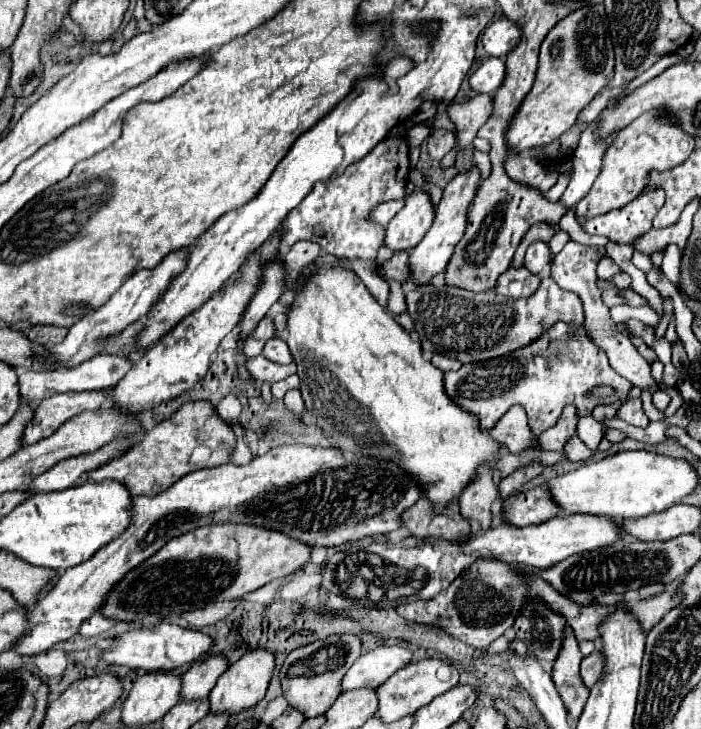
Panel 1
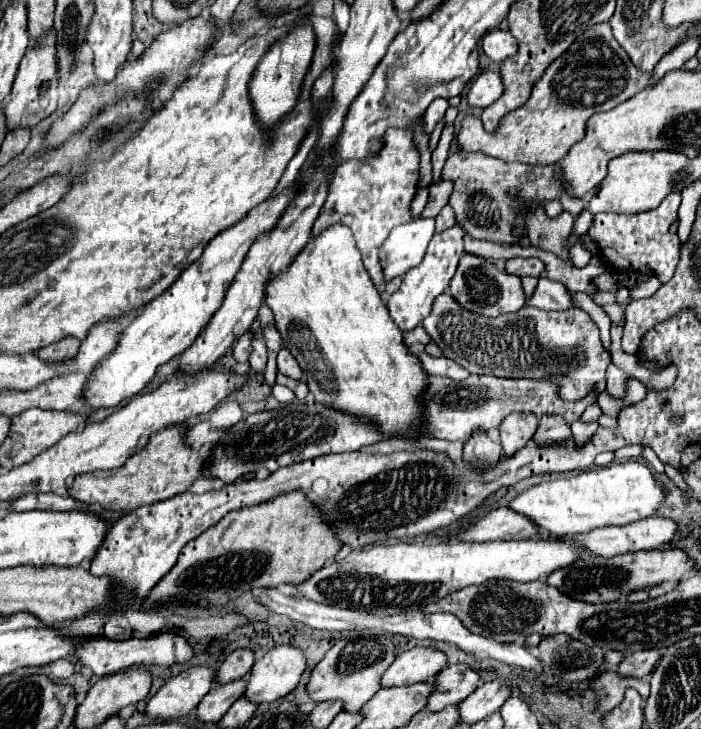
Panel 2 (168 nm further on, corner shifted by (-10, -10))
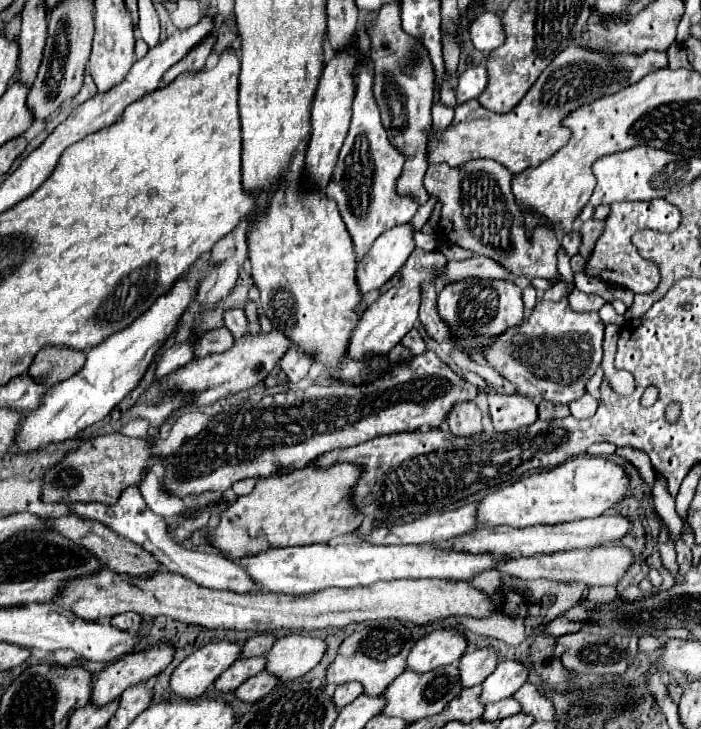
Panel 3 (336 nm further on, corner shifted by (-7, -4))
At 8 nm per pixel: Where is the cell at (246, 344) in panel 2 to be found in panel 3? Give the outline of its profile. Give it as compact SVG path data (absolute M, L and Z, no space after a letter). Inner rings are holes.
M216 328L212 332L206 332L202 338L196 340L196 358L208 356L208 354L218 354L218 352L226 352L228 348L232 348L234 344L234 336L226 330L226 328Z

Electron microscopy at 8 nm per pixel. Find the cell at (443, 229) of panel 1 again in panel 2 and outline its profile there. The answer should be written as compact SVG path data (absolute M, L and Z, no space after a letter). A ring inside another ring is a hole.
M455 226L455 228L441 232L441 234L435 234L427 246L423 262L419 266L411 268L403 276L399 290L389 296L387 308L389 308L393 322L399 326L399 330L407 332L407 330L417 328L421 324L421 320L431 312L433 300L447 290L447 286L455 274L455 266L459 264L459 258L463 254L463 234L465 232L461 230L461 226Z

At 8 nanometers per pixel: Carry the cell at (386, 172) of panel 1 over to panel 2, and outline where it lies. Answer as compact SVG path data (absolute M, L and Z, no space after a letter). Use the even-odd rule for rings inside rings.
M389 128L383 134L381 150L377 154L363 160L347 160L337 166L335 178L329 188L329 196L313 226L311 236L317 236L333 222L349 226L355 236L357 248L363 254L363 264L371 280L381 290L385 282L379 264L379 248L395 226L413 220L411 200L417 194L417 180L419 180L419 152L411 142L411 130Z

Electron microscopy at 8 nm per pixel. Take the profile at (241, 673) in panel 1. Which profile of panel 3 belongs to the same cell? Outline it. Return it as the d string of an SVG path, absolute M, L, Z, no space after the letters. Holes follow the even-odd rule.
M290 634L284 638L278 638L270 652L266 654L266 672L272 672L280 682L292 682L296 678L302 678L306 672L310 672L322 658L326 650L326 642L308 634Z

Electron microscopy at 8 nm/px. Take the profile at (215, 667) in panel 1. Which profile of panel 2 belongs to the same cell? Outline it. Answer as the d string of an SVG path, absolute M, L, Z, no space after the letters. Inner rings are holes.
M239 648L235 652L231 652L225 662L221 664L221 668L217 670L217 684L223 682L233 682L241 676L245 676L253 666L253 650L249 648Z

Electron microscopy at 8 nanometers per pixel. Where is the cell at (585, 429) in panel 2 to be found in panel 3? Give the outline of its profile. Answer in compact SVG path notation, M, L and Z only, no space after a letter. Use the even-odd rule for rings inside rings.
M584 394L580 400L574 400L568 406L570 406L570 412L572 412L574 418L588 418L596 412L598 402L590 394Z

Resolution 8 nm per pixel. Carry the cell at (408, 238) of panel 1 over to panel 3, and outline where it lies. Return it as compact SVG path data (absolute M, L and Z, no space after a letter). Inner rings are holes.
M400 224L382 232L374 240L368 256L364 256L356 268L356 280L362 294L372 288L380 288L402 268L416 248L414 232L412 224Z

